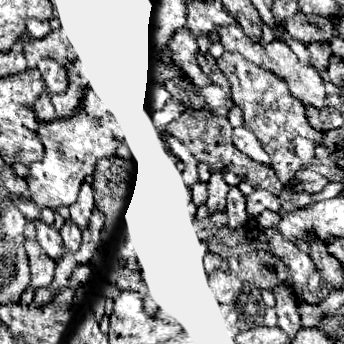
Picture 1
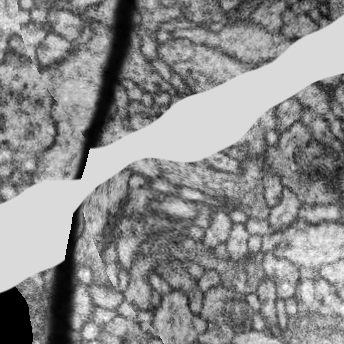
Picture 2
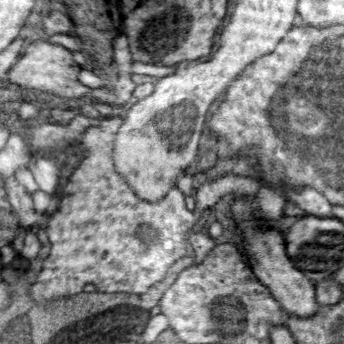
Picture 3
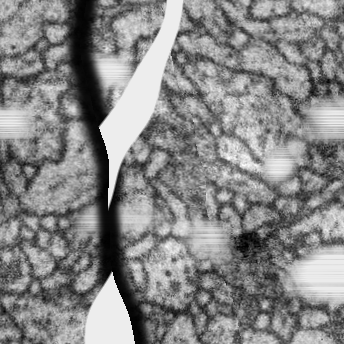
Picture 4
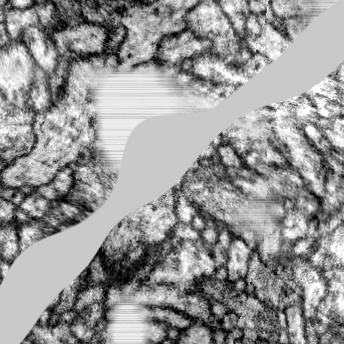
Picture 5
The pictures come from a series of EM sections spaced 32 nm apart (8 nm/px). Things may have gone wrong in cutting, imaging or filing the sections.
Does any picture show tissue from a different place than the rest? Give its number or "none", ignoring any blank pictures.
3

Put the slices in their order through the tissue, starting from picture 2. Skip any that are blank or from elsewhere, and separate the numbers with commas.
2, 5, 1, 4

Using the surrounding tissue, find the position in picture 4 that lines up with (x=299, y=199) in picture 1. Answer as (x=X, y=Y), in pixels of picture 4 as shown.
(x=297, y=205)

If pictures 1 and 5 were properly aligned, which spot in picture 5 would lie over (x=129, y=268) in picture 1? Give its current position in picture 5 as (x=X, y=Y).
(x=199, y=297)

